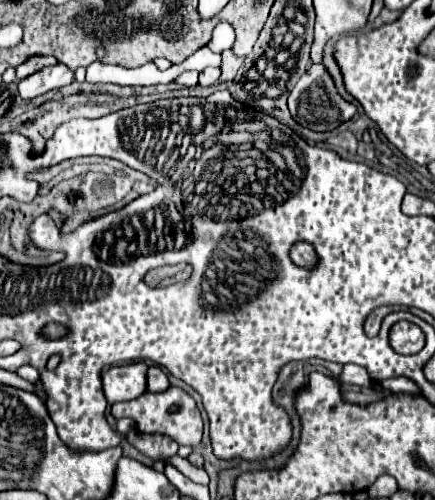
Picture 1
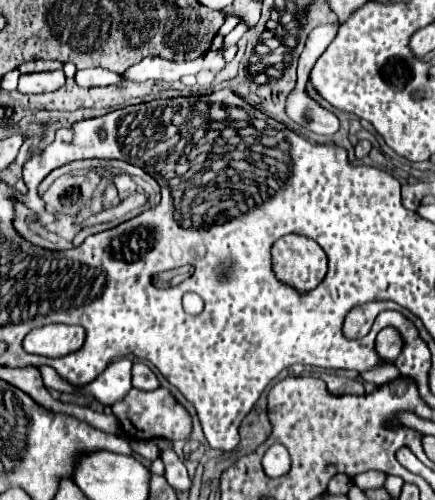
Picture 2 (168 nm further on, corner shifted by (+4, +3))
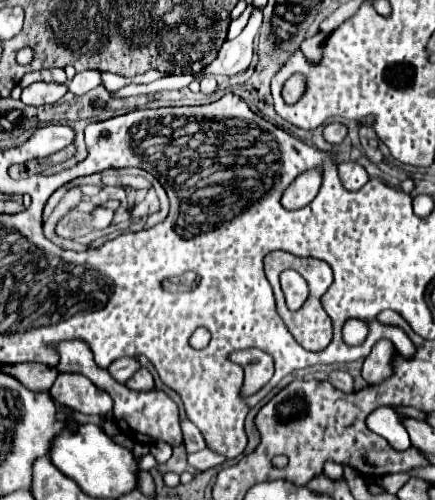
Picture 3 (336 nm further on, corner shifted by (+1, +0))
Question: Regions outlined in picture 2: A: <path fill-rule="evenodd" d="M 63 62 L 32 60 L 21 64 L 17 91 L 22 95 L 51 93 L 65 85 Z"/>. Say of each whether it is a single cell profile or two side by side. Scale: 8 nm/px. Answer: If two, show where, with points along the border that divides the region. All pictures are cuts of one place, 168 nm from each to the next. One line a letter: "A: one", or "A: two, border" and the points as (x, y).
A: two, border (61, 69), (36, 71), (22, 75)

